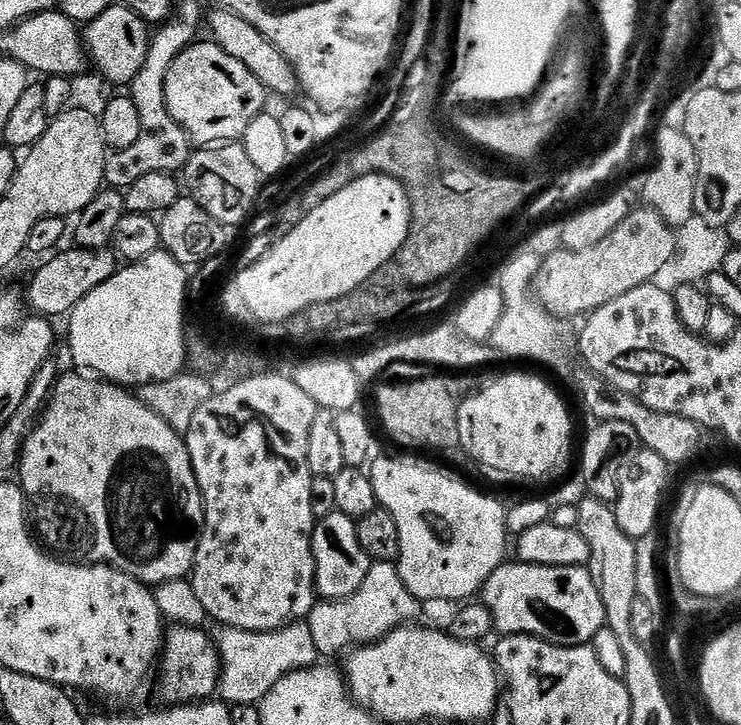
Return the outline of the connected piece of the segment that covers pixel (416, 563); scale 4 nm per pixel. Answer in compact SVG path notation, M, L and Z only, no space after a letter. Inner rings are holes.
M377 455L370 464L370 475L374 482L374 494L379 507L390 510L390 514L394 514L394 522L398 522L398 538L400 539L400 559L398 567L402 582L406 582L406 590L410 590L410 594L414 594L417 600L427 602L427 600L456 600L455 602L464 602L483 589L484 583L490 578L490 574L494 574L494 570L498 570L500 564L505 563L506 556L504 551L510 548L510 533L508 530L508 517L506 515L505 505L500 505L492 496L483 496L476 488L471 488L468 484L463 484L456 475L451 471L439 472L434 465L428 460L395 460L392 456Z

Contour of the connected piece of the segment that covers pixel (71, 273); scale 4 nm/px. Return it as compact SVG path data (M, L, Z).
M68 247L49 255L45 259L48 261L33 274L32 281L28 284L26 304L35 315L45 318L67 317L72 308L78 306L78 302L82 302L82 298L86 298L90 290L94 290L94 286L102 286L102 282L109 280L118 270L115 251Z

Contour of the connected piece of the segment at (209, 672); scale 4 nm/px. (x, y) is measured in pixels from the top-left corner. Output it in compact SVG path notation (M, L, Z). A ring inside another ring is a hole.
M172 626L167 629L158 661L160 681L156 684L165 705L194 704L217 695L220 687L220 654L217 641L206 633L204 628Z

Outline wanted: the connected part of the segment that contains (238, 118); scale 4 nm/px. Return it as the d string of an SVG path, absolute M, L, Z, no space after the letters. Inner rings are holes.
M214 42L200 43L192 43L189 48L182 50L182 54L178 54L178 58L174 58L166 74L166 106L174 122L178 122L182 130L186 130L193 145L219 146L225 142L239 141L246 126L250 126L250 122L254 122L254 118L258 118L258 114L265 111L267 104L264 103L270 99L270 93L262 86L262 82L258 82L258 78L254 78L254 74L250 74L250 70L246 70L246 66L242 66L242 62L230 58L226 50L222 50Z

